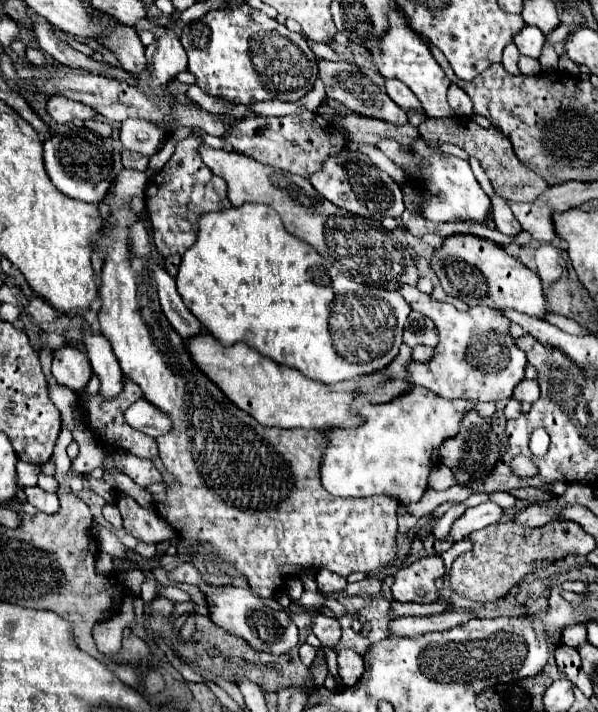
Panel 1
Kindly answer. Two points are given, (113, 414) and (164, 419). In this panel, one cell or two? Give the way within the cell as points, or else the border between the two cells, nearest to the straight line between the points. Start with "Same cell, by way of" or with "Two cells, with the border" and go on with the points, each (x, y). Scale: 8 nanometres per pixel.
Two cells, with the border (143, 397), (124, 412), (125, 421), (134, 430), (156, 438)

